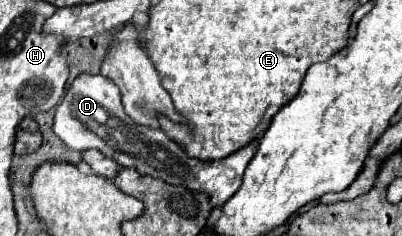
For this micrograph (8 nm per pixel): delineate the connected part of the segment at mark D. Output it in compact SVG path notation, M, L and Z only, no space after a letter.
M81 74L73 80L61 104L57 106L53 130L73 150L85 152L89 148L95 148L105 156L113 158L123 168L135 168L143 176L151 176L173 186L185 186L189 190L207 192L211 194L215 208L221 208L239 190L243 172L259 144L259 142L249 144L241 148L241 152L235 152L233 156L229 156L227 160L203 164L201 160L187 156L187 152L181 146L177 146L171 138L167 138L163 130L151 130L151 128L133 124L133 120L125 116L119 88L101 74L97 76Z

